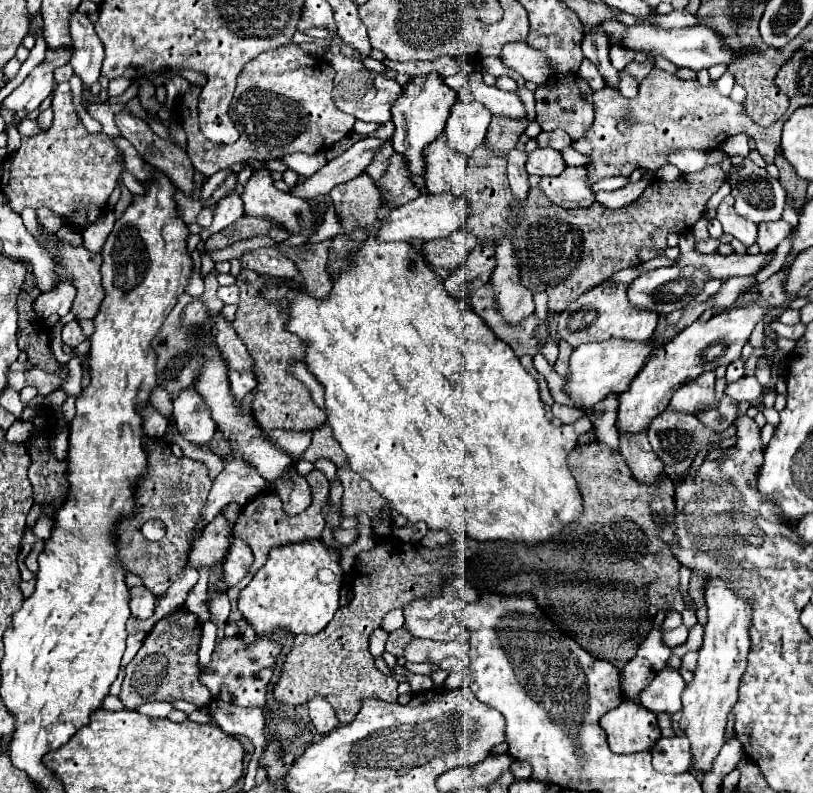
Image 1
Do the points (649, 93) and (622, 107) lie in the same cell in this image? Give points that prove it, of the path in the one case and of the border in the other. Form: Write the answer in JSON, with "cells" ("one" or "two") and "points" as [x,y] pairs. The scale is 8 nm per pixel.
{"cells":"one","points":[[636,105]]}

